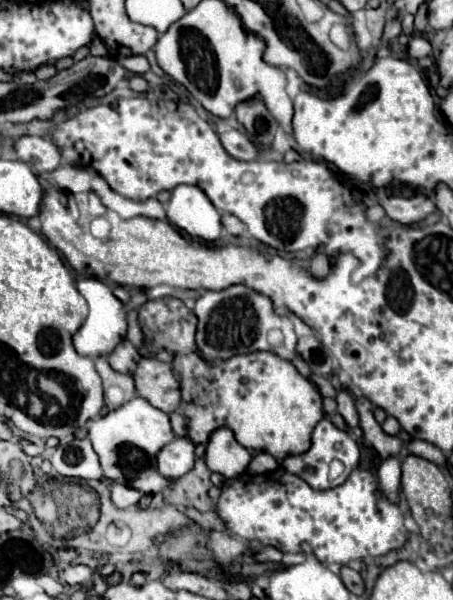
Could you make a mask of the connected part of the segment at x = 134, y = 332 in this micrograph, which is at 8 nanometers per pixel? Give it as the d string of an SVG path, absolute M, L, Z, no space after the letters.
M130 311L128 321L130 321L130 333L128 333L128 339L130 339L136 347L140 347L140 345L142 345L142 331L140 331L140 327L138 327L138 321L136 321L136 311Z

